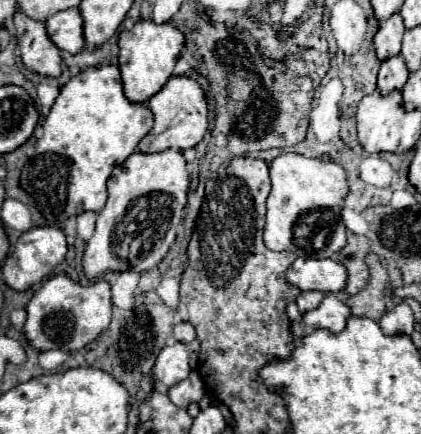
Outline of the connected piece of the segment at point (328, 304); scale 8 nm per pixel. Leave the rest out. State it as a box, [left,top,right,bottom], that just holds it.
[302,295,350,333]

